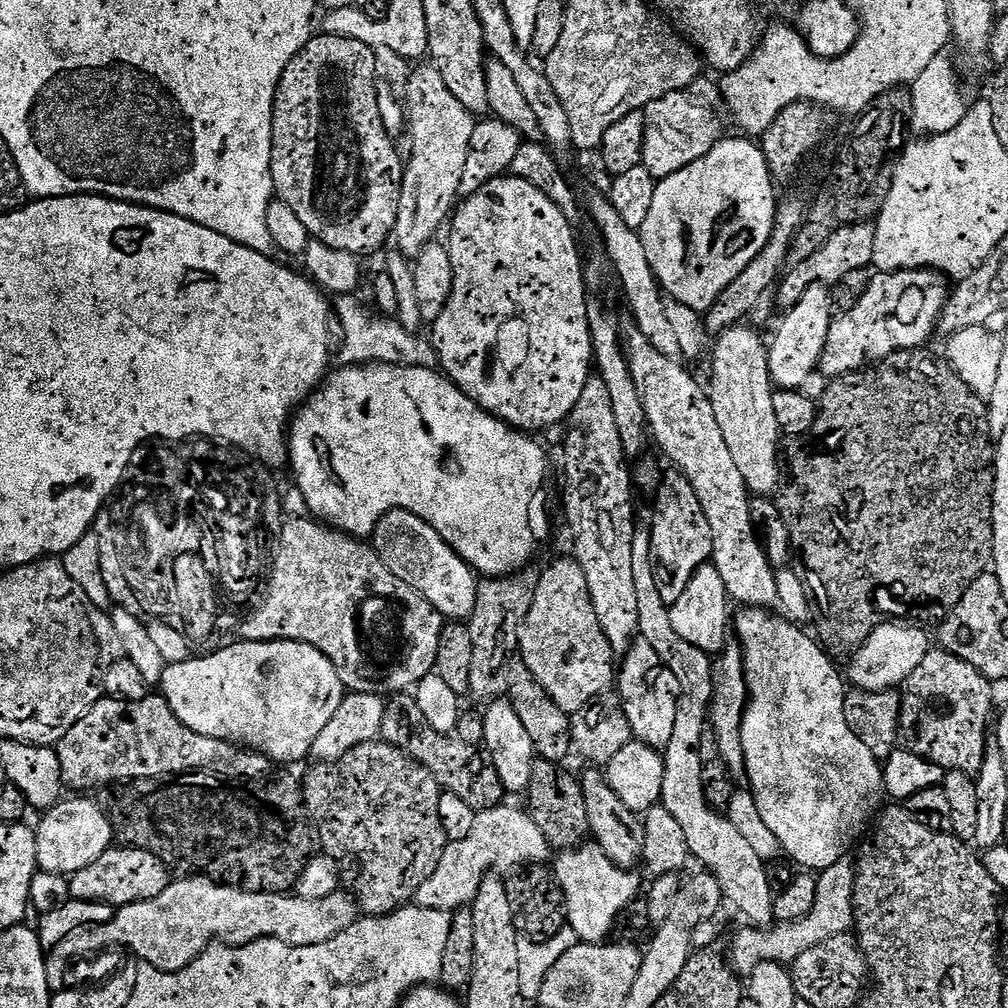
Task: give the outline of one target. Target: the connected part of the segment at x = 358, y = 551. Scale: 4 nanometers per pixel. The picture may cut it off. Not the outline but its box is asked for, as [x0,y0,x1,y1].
[238,518,446,694]

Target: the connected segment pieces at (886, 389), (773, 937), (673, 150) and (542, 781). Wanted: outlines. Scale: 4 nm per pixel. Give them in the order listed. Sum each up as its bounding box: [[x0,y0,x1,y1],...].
[[774,350,996,658],[730,860,856,977],[642,91,721,181],[526,758,589,849]]

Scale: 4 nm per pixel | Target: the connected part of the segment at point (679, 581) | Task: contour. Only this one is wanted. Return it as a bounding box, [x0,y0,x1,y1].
[652,470,712,606]

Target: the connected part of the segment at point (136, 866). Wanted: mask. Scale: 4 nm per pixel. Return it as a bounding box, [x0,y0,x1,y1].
[68,846,170,909]

